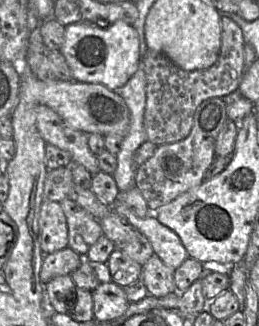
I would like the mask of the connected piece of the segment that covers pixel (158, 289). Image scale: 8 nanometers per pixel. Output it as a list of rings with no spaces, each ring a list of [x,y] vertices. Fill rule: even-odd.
[[[156,255],[142,266],[141,280],[147,288],[148,295],[156,298],[163,298],[176,291],[174,270],[165,265]]]

